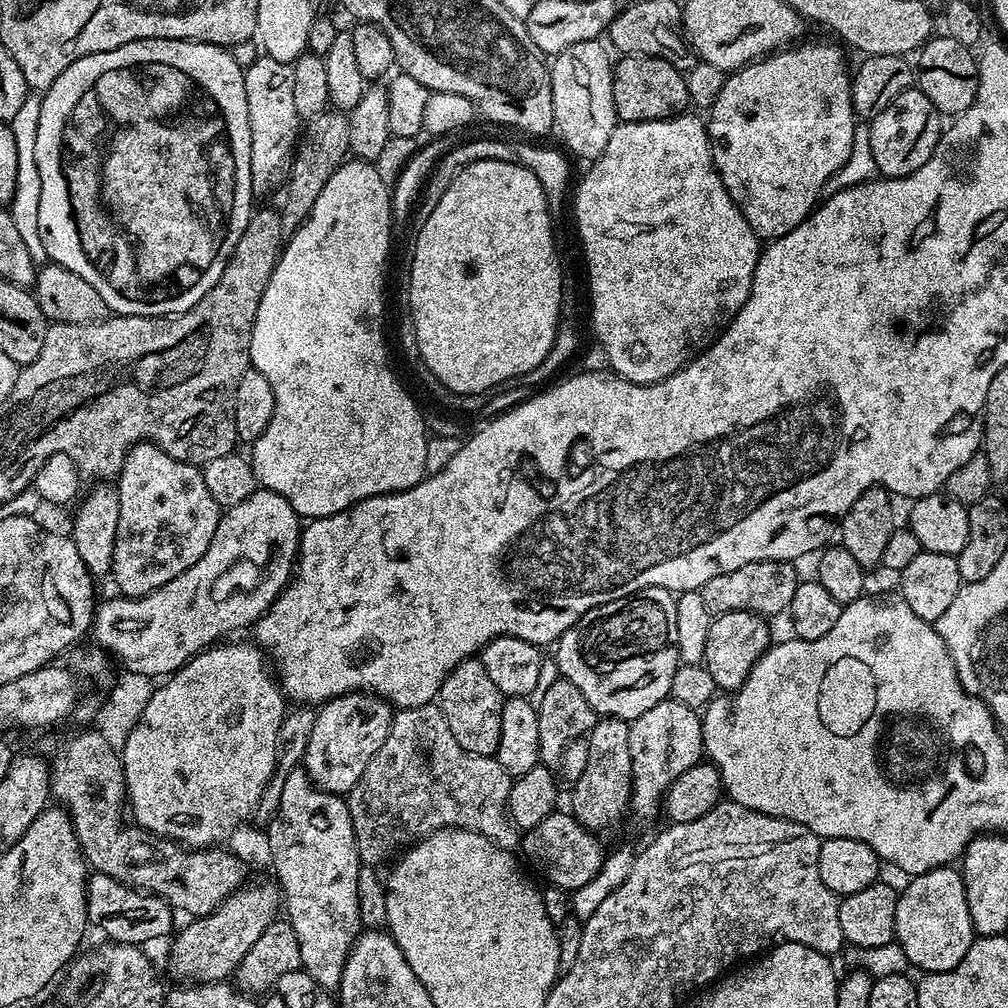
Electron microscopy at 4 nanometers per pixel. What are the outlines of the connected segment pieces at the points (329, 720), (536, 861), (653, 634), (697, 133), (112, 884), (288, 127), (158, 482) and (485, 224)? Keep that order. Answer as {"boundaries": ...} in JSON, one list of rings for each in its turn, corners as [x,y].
{"boundaries":[[[[370,692],[333,696],[317,711],[314,730],[310,733],[310,746],[306,746],[302,761],[303,770],[308,771],[307,779],[327,792],[346,794],[362,778],[382,742],[386,742],[393,715],[393,705]]],[[[567,811],[550,813],[538,826],[527,829],[522,836],[522,849],[528,860],[548,879],[549,885],[565,890],[575,890],[590,882],[601,870],[606,849],[600,845],[601,837],[584,828],[575,816]]],[[[643,588],[626,598],[618,598],[605,604],[599,604],[597,608],[591,608],[589,612],[582,614],[582,618],[578,618],[578,622],[574,626],[570,626],[570,630],[566,630],[560,635],[559,641],[555,645],[555,648],[557,647],[557,665],[555,667],[563,679],[569,680],[574,686],[578,686],[578,690],[582,690],[582,698],[586,698],[586,702],[590,702],[590,706],[596,711],[597,717],[613,716],[619,720],[631,722],[637,720],[642,714],[646,714],[646,710],[650,710],[650,706],[669,699],[670,681],[674,679],[674,670],[680,660],[680,655],[676,649],[677,642],[678,614],[676,613],[676,596],[666,588]]],[[[681,114],[681,115],[679,115],[679,116],[671,116],[671,117],[670,117],[670,119],[669,119],[669,120],[651,120],[651,121],[650,121],[650,122],[630,122],[630,123],[629,123],[629,124],[625,124],[625,123],[623,123],[623,122],[620,122],[620,123],[617,123],[617,126],[616,126],[616,129],[615,129],[615,130],[614,130],[614,134],[610,134],[610,142],[606,142],[606,150],[602,150],[602,154],[601,154],[601,155],[600,155],[600,157],[599,157],[599,158],[598,158],[598,159],[597,159],[597,160],[593,160],[593,161],[591,161],[591,164],[590,164],[590,167],[589,167],[589,168],[592,168],[592,169],[590,169],[590,170],[589,170],[589,172],[588,172],[588,173],[586,173],[586,174],[585,174],[585,176],[584,176],[584,177],[582,177],[582,178],[581,178],[581,180],[580,180],[580,185],[578,185],[578,186],[577,186],[577,184],[576,184],[576,185],[575,185],[575,188],[574,188],[574,194],[575,194],[575,190],[576,190],[576,228],[577,228],[577,230],[578,230],[578,231],[580,231],[580,244],[581,244],[581,246],[582,246],[582,247],[584,247],[584,260],[585,260],[585,262],[586,262],[586,263],[588,263],[588,296],[589,296],[589,298],[590,298],[590,299],[592,299],[592,332],[593,332],[593,334],[594,334],[594,335],[592,335],[592,336],[593,336],[593,337],[594,337],[594,340],[595,340],[595,341],[596,341],[596,342],[598,342],[598,343],[601,343],[601,344],[602,344],[602,346],[604,346],[604,347],[605,347],[605,348],[606,348],[606,353],[607,353],[607,357],[608,357],[608,358],[609,358],[609,369],[611,369],[611,371],[612,371],[612,372],[613,372],[613,373],[615,373],[615,375],[617,375],[617,376],[620,376],[620,377],[621,377],[621,378],[623,378],[623,379],[624,379],[624,380],[629,380],[629,381],[630,381],[630,382],[634,382],[634,383],[635,383],[635,384],[653,384],[653,383],[654,383],[654,382],[662,382],[662,381],[663,381],[663,380],[665,380],[665,379],[666,379],[666,378],[670,378],[670,377],[671,377],[671,376],[672,376],[672,375],[673,375],[673,374],[675,374],[675,373],[676,373],[676,372],[677,372],[677,371],[678,371],[678,370],[682,370],[682,369],[683,369],[683,368],[684,368],[684,367],[686,367],[686,366],[687,366],[687,365],[688,365],[688,362],[689,362],[689,360],[691,360],[691,359],[693,359],[693,358],[695,358],[695,357],[697,357],[697,356],[699,356],[699,355],[700,355],[700,353],[701,353],[701,352],[703,352],[703,351],[704,351],[704,349],[705,349],[705,348],[707,348],[707,347],[708,347],[708,345],[709,345],[709,344],[711,344],[711,343],[712,343],[712,341],[713,341],[713,340],[715,340],[715,339],[716,339],[716,337],[717,337],[717,336],[719,336],[719,335],[720,335],[720,333],[721,333],[721,332],[723,332],[723,331],[724,331],[724,329],[725,329],[725,328],[727,328],[727,327],[728,327],[728,324],[729,324],[729,322],[731,322],[731,320],[733,320],[733,318],[734,318],[734,317],[735,317],[735,316],[736,316],[736,315],[737,315],[737,314],[738,314],[738,310],[742,310],[742,306],[743,306],[743,305],[744,305],[744,303],[746,303],[746,302],[747,302],[747,300],[748,300],[748,295],[749,295],[749,294],[750,294],[750,290],[751,290],[751,289],[752,289],[752,279],[753,279],[753,278],[754,278],[754,270],[755,270],[755,269],[756,269],[756,267],[757,267],[757,266],[758,266],[758,258],[759,258],[759,257],[760,257],[760,253],[761,253],[761,251],[762,251],[762,241],[761,241],[761,239],[760,239],[760,237],[758,237],[758,236],[756,236],[756,235],[755,235],[755,234],[754,234],[754,230],[750,230],[750,222],[746,222],[746,218],[745,218],[745,217],[744,217],[744,216],[743,216],[743,215],[742,215],[742,214],[741,214],[741,212],[740,212],[740,211],[739,211],[739,210],[738,210],[738,206],[737,206],[737,205],[736,205],[736,203],[735,203],[735,202],[734,202],[734,201],[732,201],[732,199],[731,199],[731,198],[730,198],[730,194],[729,194],[729,193],[728,193],[728,191],[727,191],[727,190],[726,190],[726,186],[722,186],[722,178],[721,178],[721,177],[720,177],[720,175],[719,175],[719,174],[718,174],[718,170],[717,170],[717,169],[716,169],[716,167],[715,167],[715,166],[714,166],[714,162],[713,162],[713,161],[712,161],[712,147],[711,147],[711,146],[710,146],[710,142],[709,142],[709,141],[708,141],[708,130],[707,130],[707,127],[706,127],[706,124],[705,124],[705,121],[704,121],[704,120],[703,120],[703,119],[701,119],[701,117],[700,117],[700,120],[699,120],[699,118],[698,118],[698,117],[696,117],[696,116],[688,116],[688,115],[689,115],[689,114]]],[[[92,872],[86,883],[88,885],[86,910],[89,925],[93,929],[97,928],[98,931],[105,932],[109,941],[144,946],[147,945],[147,940],[156,940],[164,935],[167,937],[173,931],[174,909],[162,898],[152,896],[149,892],[138,892],[134,888],[127,888],[122,882],[101,872]]],[[[261,55],[244,69],[246,106],[250,122],[250,182],[253,197],[268,196],[288,179],[292,153],[296,151],[298,133],[302,128],[300,116],[294,110],[294,70],[292,64],[275,61]]],[[[147,442],[134,444],[128,449],[118,477],[118,487],[120,513],[110,580],[120,587],[119,591],[125,596],[145,596],[166,586],[170,578],[178,578],[178,574],[190,570],[190,566],[206,554],[206,546],[210,546],[210,538],[214,538],[214,530],[218,530],[222,509],[218,502],[214,502],[214,494],[206,490],[204,473],[197,465],[170,458],[170,454],[156,444]]],[[[479,160],[467,166],[453,176],[443,194],[435,197],[428,217],[419,225],[420,233],[416,236],[416,245],[412,248],[412,273],[408,276],[408,308],[412,311],[412,328],[416,331],[416,348],[424,359],[432,376],[449,393],[457,396],[466,394],[491,393],[491,388],[504,384],[507,380],[522,378],[546,354],[550,354],[556,337],[562,313],[560,303],[564,300],[564,276],[560,273],[560,260],[556,257],[556,240],[552,237],[554,219],[548,212],[546,194],[534,174],[517,162],[510,160]]]]}

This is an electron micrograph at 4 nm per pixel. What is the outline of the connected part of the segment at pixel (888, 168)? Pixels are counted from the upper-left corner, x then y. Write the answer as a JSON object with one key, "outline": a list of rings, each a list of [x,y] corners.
{"outline":[[[913,86],[902,90],[902,94],[898,94],[898,98],[894,98],[894,102],[890,102],[890,106],[886,106],[886,110],[882,110],[876,116],[871,117],[867,128],[870,148],[873,151],[871,163],[875,164],[877,173],[884,178],[909,176],[914,174],[914,170],[918,170],[918,166],[926,163],[930,154],[934,154],[934,146],[940,141],[942,117],[940,111],[934,106],[934,102],[930,102],[930,98],[926,98],[926,94],[922,94],[920,87]]]}

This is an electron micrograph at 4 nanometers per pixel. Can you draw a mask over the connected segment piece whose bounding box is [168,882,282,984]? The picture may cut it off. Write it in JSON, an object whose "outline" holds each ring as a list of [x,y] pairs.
{"outline":[[[272,882],[251,884],[227,896],[210,914],[189,919],[188,925],[171,937],[173,940],[172,949],[168,952],[168,972],[176,982],[215,984],[227,981],[235,973],[242,958],[246,958],[250,946],[262,938],[266,926],[277,919],[282,908],[279,887]]]}

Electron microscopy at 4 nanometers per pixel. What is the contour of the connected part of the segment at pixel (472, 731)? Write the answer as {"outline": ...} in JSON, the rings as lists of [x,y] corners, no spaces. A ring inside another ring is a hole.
{"outline":[[[473,658],[463,660],[452,669],[440,688],[438,703],[450,734],[454,734],[454,742],[458,742],[462,750],[479,756],[495,756],[498,738],[502,734],[502,706],[505,699],[498,686],[494,686],[490,674],[486,674],[486,666],[482,666],[479,658]]]}

